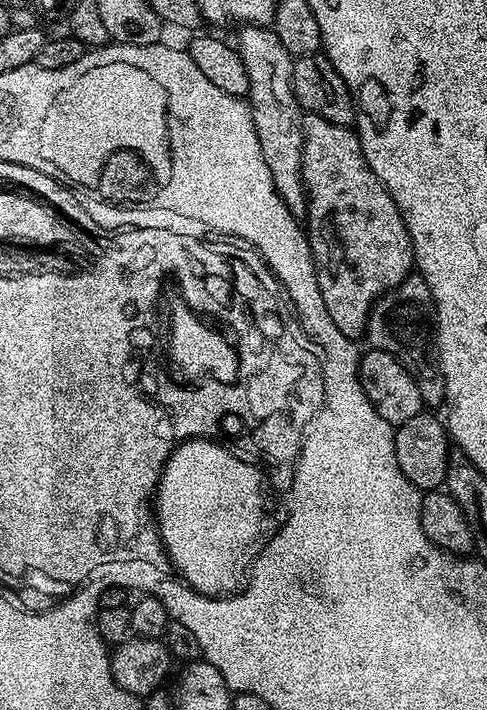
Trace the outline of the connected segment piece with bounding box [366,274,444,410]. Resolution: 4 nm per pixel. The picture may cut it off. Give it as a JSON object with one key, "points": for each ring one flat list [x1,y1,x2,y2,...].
{"points":[[410,274,398,286,391,288,389,292,376,299,368,311,368,330,366,333,367,343,378,350,386,350,386,354,394,354,402,366,418,382,418,390,422,394,425,405,429,409,436,410,444,404,444,375,440,373,440,360,436,357,436,307,434,298,430,294,430,286,418,274]]}

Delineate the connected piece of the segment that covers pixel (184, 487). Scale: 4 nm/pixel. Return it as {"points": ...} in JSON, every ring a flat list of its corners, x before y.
{"points":[[188,439,173,450,154,497,154,515,164,548,172,548,168,556,176,556,176,564,184,568,183,583,203,596,216,597,216,588,220,588,220,556,234,556,238,536,256,532,266,537,265,473,260,473,255,463,238,457,215,439]]}

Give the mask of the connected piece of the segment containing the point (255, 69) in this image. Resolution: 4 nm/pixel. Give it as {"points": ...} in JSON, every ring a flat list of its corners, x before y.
{"points":[[244,26,239,29,240,41,234,47,246,66,246,78,250,78,247,102,254,118,254,130,258,134,258,146,262,146,262,158,272,173,292,171,299,173,302,162,304,126,302,109,292,85,294,57,278,42,278,34,268,26]]}

